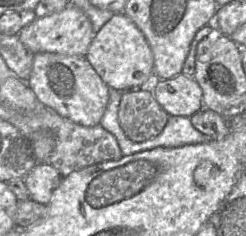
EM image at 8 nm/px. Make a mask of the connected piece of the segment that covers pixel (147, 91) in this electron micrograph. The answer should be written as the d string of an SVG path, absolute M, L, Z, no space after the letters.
M151 84L122 93L118 121L125 135L141 143L157 137L167 124L169 115L158 104Z

